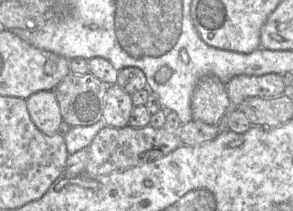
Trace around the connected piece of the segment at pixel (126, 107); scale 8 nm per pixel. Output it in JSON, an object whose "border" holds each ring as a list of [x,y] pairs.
{"border":[[[117,83],[107,87],[102,119],[107,126],[121,128],[129,125],[134,108],[131,95]]]}

